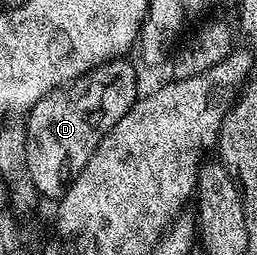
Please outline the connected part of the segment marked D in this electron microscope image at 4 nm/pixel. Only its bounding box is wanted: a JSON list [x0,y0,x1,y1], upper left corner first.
[25,58,140,200]

